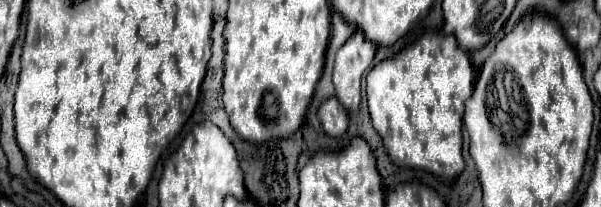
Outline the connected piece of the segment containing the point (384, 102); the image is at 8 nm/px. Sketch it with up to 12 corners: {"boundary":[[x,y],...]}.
{"boundary":[[426,32],[368,72],[392,160],[444,182],[464,170],[474,70]]}

